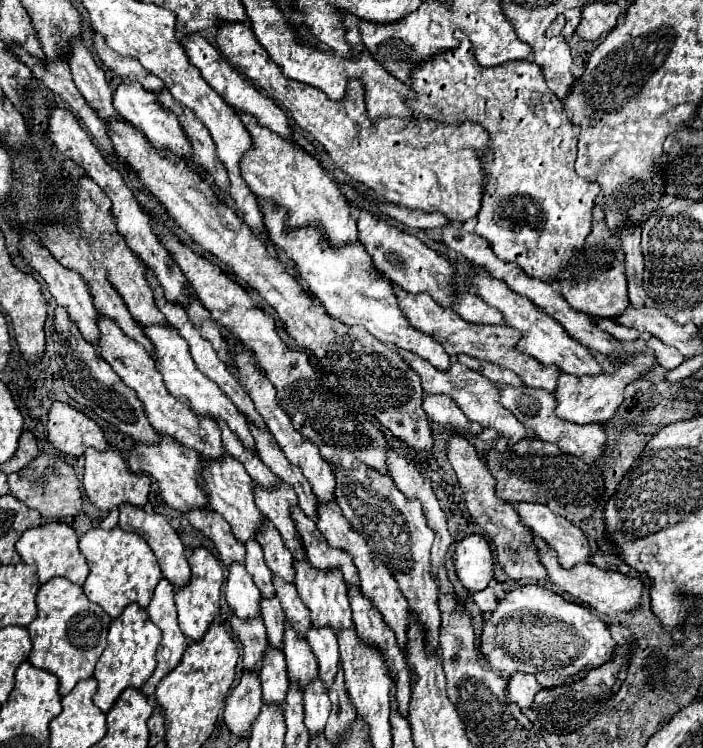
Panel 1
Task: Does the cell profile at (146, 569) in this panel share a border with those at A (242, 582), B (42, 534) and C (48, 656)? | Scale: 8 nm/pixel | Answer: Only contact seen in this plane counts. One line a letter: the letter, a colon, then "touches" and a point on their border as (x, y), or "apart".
A: apart
B: touches (86, 560)
C: touches (95, 603)

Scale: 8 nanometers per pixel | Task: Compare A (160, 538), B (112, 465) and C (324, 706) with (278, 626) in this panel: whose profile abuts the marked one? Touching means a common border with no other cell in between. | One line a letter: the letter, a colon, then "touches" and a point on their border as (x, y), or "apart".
A: apart
B: apart
C: apart

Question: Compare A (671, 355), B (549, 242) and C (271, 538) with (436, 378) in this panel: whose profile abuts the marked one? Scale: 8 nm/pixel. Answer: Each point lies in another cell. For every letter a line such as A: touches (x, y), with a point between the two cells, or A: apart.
A: apart
B: apart
C: apart

